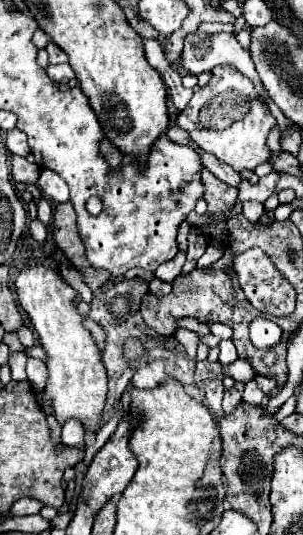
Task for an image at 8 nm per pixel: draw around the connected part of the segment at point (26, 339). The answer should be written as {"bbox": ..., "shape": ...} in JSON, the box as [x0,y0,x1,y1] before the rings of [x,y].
{"bbox":[17,325,35,347],"shape":[[[21,325],[21,327],[17,329],[17,337],[19,337],[21,345],[25,345],[25,347],[35,345],[35,335],[33,335],[33,329],[31,329],[29,325]]]}

